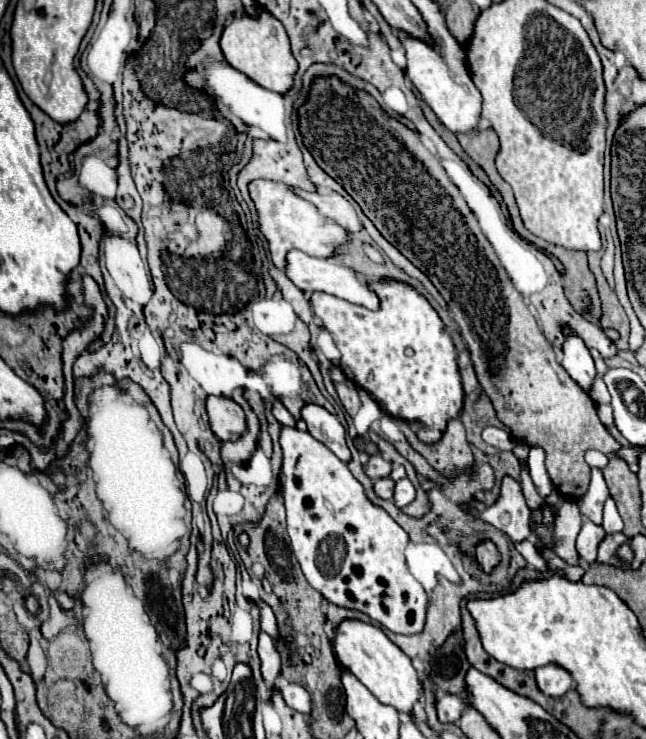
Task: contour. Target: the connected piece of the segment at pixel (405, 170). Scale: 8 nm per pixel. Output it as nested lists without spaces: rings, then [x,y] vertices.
[[[321,77],[315,81],[311,99],[299,109],[299,129],[303,143],[315,157],[317,165],[359,203],[361,211],[391,245],[395,245],[415,267],[427,273],[431,283],[443,295],[471,353],[479,385],[491,399],[499,421],[509,427],[513,439],[519,443],[541,447],[545,451],[547,473],[557,491],[571,501],[579,501],[589,487],[589,465],[583,459],[585,451],[597,449],[607,457],[613,457],[621,445],[601,425],[595,403],[557,361],[551,343],[537,325],[537,319],[513,287],[475,215],[469,211],[463,195],[451,183],[441,163],[425,149],[417,133],[391,119],[369,93],[351,89],[337,77]]]

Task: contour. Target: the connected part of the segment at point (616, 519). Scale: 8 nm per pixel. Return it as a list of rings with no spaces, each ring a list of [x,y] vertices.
[[[611,497],[605,501],[605,509],[603,509],[603,529],[605,529],[605,533],[621,533],[623,531],[623,519]]]

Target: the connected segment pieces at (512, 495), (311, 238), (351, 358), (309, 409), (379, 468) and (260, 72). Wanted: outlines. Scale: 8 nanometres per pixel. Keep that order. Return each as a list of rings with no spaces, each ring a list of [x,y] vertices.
[[[507,477],[507,485],[503,485],[501,499],[495,505],[484,507],[472,501],[472,505],[464,505],[463,508],[505,531],[513,543],[521,543],[531,537],[531,513],[527,511],[521,485],[511,477]]]
[[[257,179],[249,185],[249,193],[259,211],[261,233],[269,241],[271,259],[279,269],[285,269],[287,265],[285,255],[291,249],[301,249],[313,257],[331,257],[339,247],[345,247],[349,243],[349,231],[341,227],[337,221],[321,215],[313,203],[293,193],[293,187],[277,181]]]
[[[399,281],[371,283],[371,287],[379,295],[381,301],[379,311],[353,305],[349,301],[337,299],[327,293],[313,293],[311,307],[315,315],[323,321],[323,327],[331,333],[335,345],[339,347],[341,361],[353,373],[353,381],[359,383],[363,389],[367,389],[373,397],[377,397],[393,417],[423,425],[419,429],[419,439],[425,443],[435,443],[441,439],[447,419],[455,419],[463,409],[465,395],[463,395],[453,339],[445,331],[445,325],[439,319],[437,311],[413,287]]]
[[[319,405],[303,407],[303,421],[309,427],[309,433],[319,439],[325,447],[329,447],[343,463],[351,461],[351,451],[345,443],[345,427],[339,423],[335,415]]]
[[[373,455],[365,465],[365,473],[369,477],[387,477],[391,473],[391,461],[383,459],[381,455]]]
[[[261,11],[259,17],[245,17],[245,15],[233,17],[223,31],[221,51],[225,61],[233,69],[241,71],[261,87],[275,91],[279,95],[285,95],[293,87],[293,77],[299,65],[291,53],[289,39],[283,25],[271,13]]]

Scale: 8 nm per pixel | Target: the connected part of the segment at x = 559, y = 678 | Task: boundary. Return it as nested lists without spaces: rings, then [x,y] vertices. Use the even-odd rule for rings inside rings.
[[[557,665],[537,667],[533,673],[535,673],[535,681],[537,681],[539,691],[547,697],[563,697],[573,685],[571,675]]]

